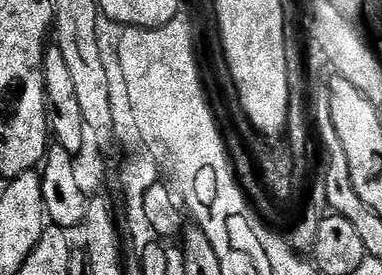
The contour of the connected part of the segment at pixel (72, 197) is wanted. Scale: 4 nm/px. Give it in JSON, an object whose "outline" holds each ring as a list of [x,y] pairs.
{"outline":[[[50,45],[44,56],[43,74],[46,78],[47,110],[51,113],[49,120],[52,129],[59,128],[59,142],[63,147],[52,145],[45,157],[43,171],[45,170],[45,180],[40,183],[43,206],[46,215],[59,224],[71,221],[73,225],[79,227],[84,223],[88,208],[88,197],[77,183],[74,176],[73,156],[85,145],[85,134],[87,132],[84,123],[84,116],[79,108],[77,96],[75,96],[73,81],[63,60],[60,48],[57,45]]]}

